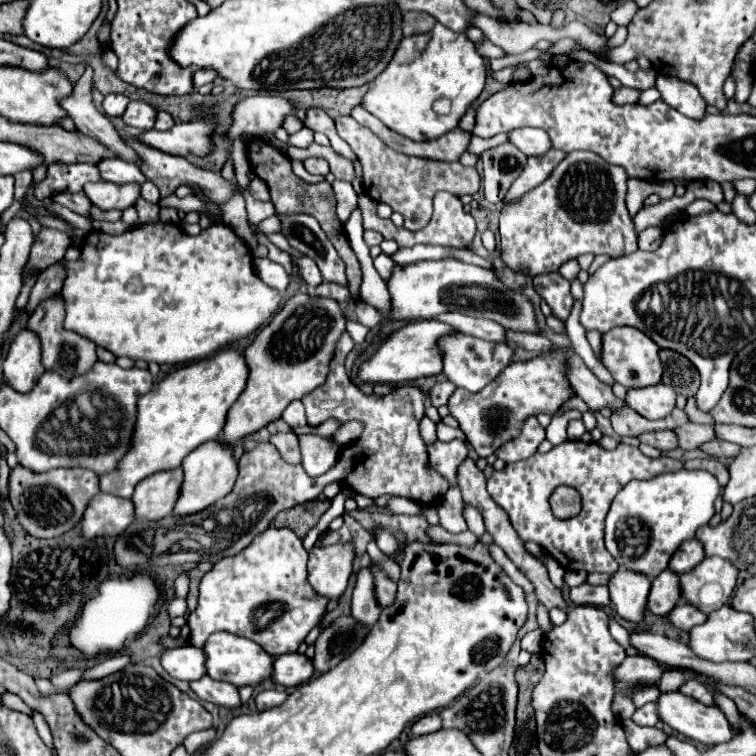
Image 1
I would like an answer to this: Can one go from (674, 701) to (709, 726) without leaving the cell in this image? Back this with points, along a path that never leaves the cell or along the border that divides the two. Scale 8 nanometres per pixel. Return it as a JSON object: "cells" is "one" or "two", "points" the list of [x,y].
{"cells":"one","points":[[692,713]]}

